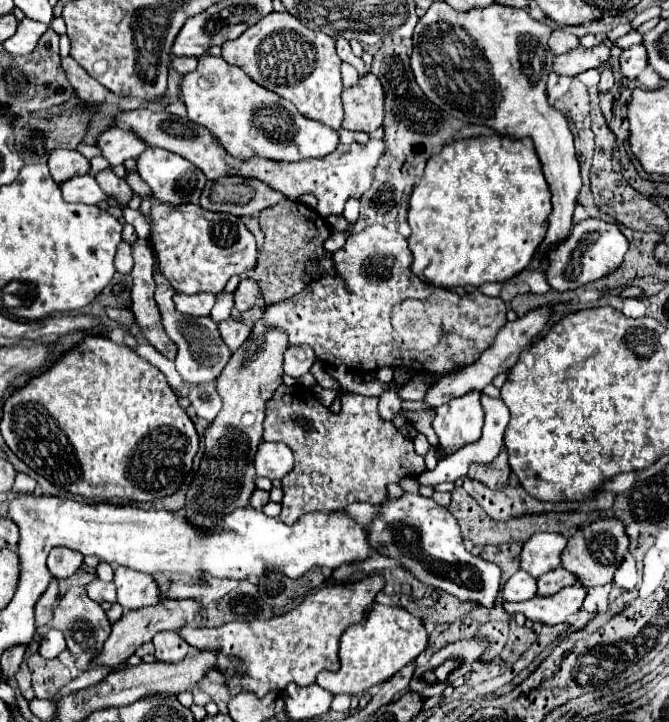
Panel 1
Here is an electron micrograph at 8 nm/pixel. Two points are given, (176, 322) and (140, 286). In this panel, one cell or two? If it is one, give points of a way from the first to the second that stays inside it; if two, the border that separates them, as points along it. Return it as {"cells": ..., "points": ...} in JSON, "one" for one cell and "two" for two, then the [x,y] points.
{"cells":"two","points":[[154,277],[156,283],[154,298],[158,308],[161,310],[164,330],[175,342],[178,349],[174,361]]}

